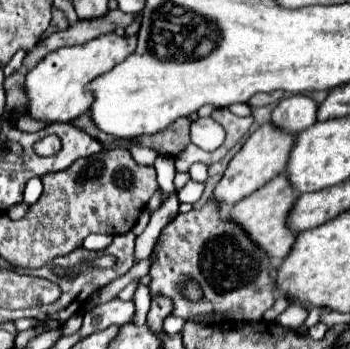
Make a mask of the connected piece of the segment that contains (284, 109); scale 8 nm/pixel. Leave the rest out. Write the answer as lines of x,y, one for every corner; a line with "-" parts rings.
291,95
277,103
271,121
283,131
299,135
317,121
317,107
319,105
309,95

